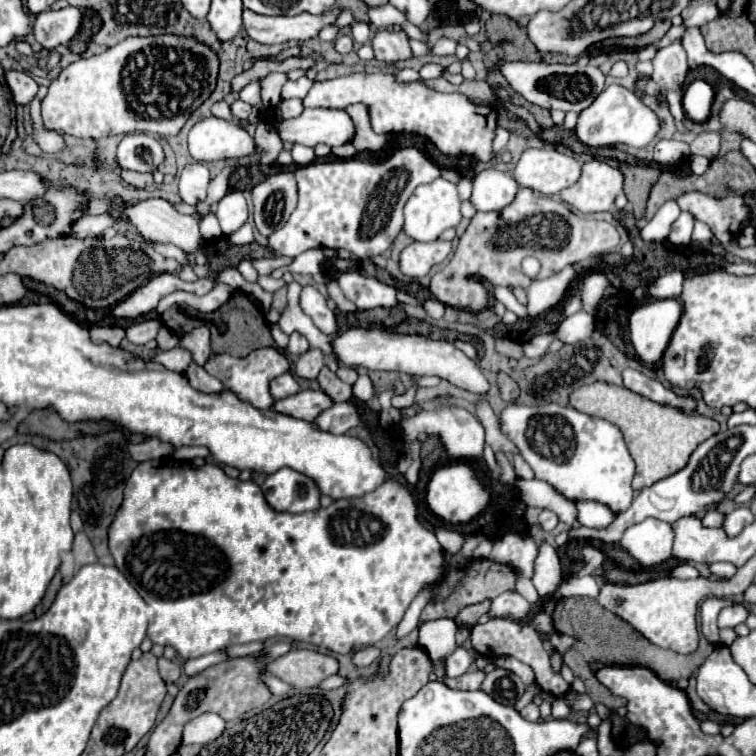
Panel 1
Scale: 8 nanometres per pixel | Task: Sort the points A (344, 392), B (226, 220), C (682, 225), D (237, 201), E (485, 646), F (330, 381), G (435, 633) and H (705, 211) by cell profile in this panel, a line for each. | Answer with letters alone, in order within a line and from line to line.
A F
B D
C
E
G
H

